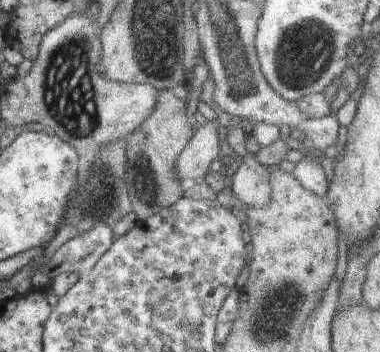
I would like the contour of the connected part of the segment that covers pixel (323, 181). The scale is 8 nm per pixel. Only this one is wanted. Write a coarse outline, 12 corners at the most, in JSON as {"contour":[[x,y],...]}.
{"contour":[[316,148],[295,165],[303,189],[325,197],[328,179]]}

